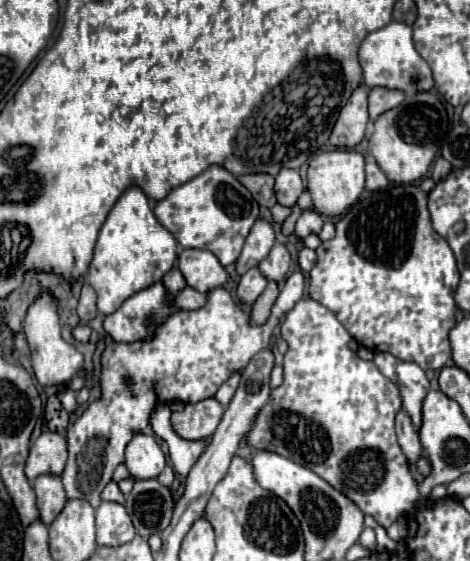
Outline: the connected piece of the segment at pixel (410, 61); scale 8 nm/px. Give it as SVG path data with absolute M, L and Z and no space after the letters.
M391 22L375 32L369 32L359 48L359 62L363 68L363 82L369 88L385 86L385 88L397 88L407 94L427 92L433 88L431 68L429 64L417 54L413 46L413 30L411 26L403 22Z

